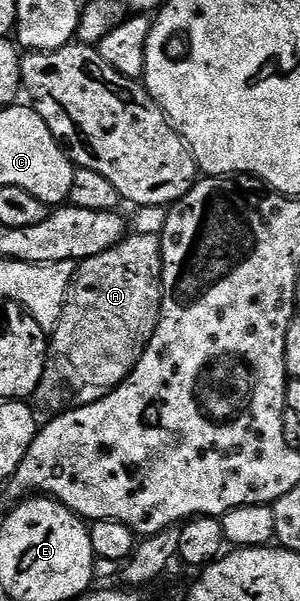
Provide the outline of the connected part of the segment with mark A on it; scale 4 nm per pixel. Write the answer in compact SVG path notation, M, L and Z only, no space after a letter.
M131 233L113 249L82 260L76 266L75 278L67 290L67 303L63 307L61 321L57 329L50 332L45 369L34 398L40 399L51 413L62 413L93 405L122 385L136 363L141 361L159 324L163 304L162 277L163 241L157 235Z

